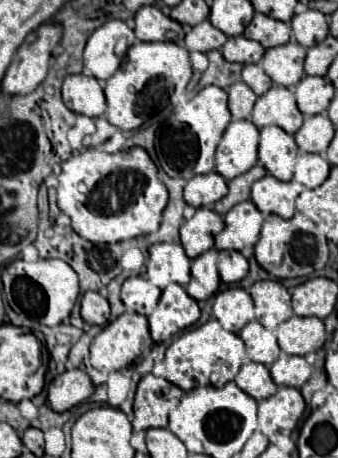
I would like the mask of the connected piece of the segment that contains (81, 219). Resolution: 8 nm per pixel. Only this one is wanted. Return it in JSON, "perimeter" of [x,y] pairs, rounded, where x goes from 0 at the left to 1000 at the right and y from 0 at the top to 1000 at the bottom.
{"perimeter":[[[263,321],[216,334],[180,365],[169,448],[204,469],[216,504],[246,522],[346,531],[470,500],[494,426],[482,434],[441,421],[441,382],[464,382],[464,365],[423,321],[388,321],[334,338]]]}

